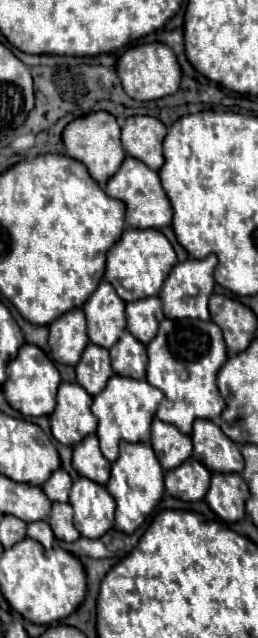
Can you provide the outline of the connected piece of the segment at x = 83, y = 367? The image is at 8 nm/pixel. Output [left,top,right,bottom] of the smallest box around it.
[76,343,114,397]

